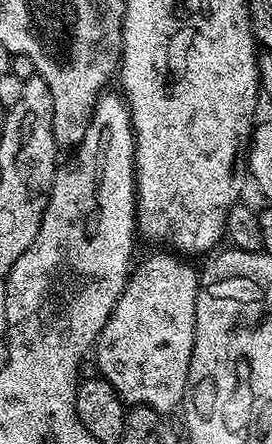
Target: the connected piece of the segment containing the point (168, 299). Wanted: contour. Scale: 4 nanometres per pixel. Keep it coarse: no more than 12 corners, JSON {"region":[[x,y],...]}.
{"region":[[139,259],[92,349],[122,403],[186,397],[199,269]]}

